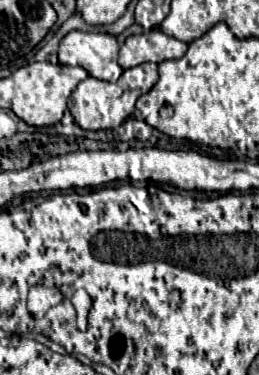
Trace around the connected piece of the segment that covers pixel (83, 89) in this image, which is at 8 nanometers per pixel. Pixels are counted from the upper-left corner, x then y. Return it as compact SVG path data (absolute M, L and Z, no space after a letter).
M150 62L124 70L118 82L104 82L104 80L88 76L72 92L72 96L68 100L68 111L74 116L76 124L84 130L116 128L134 112L136 100L142 94L146 94L156 84L156 80L158 80L158 65L150 64Z

